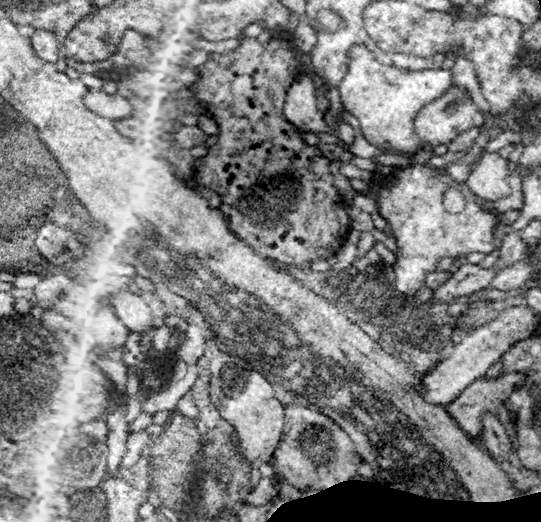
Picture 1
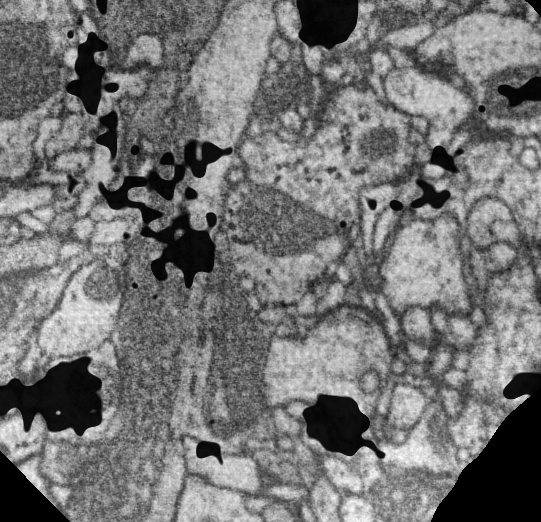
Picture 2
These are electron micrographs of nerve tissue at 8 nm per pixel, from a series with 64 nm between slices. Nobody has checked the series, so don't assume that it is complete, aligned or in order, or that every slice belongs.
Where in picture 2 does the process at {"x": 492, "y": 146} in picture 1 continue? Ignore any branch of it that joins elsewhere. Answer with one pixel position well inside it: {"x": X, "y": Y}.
{"x": 452, "y": 399}

